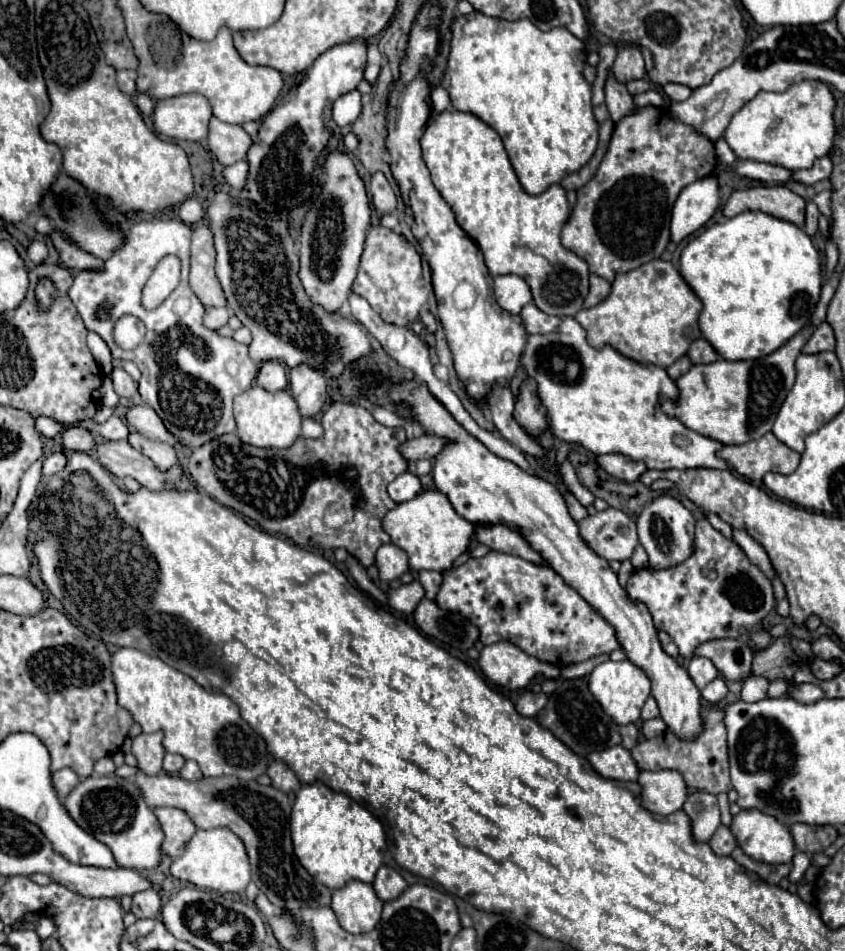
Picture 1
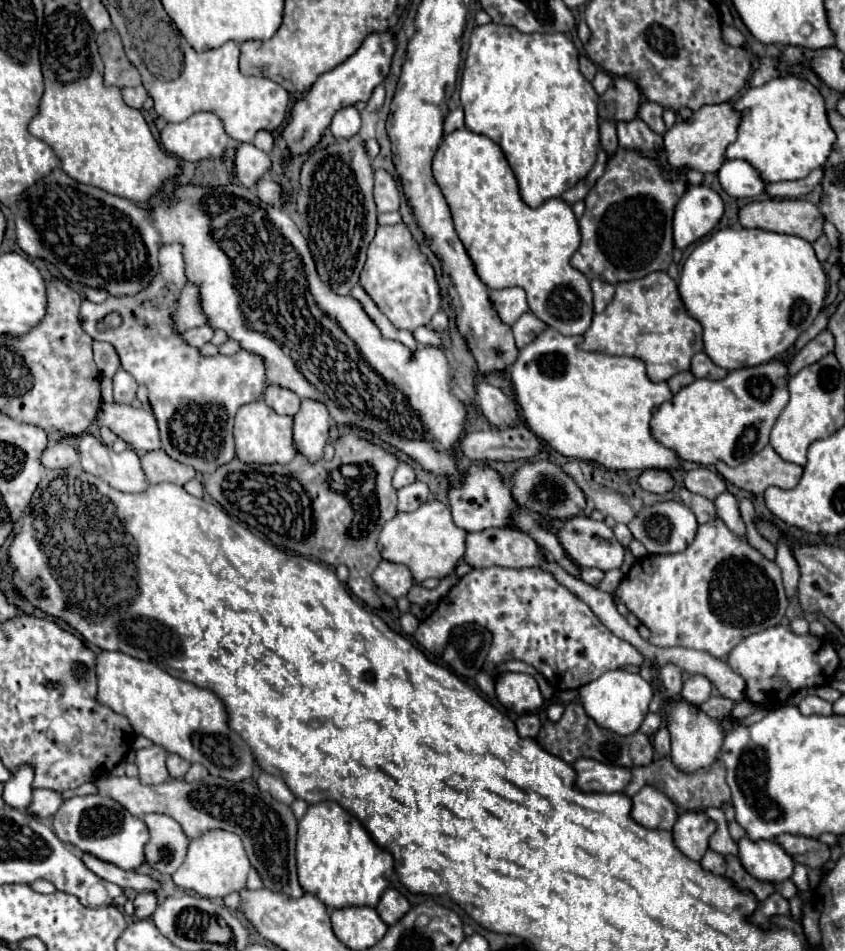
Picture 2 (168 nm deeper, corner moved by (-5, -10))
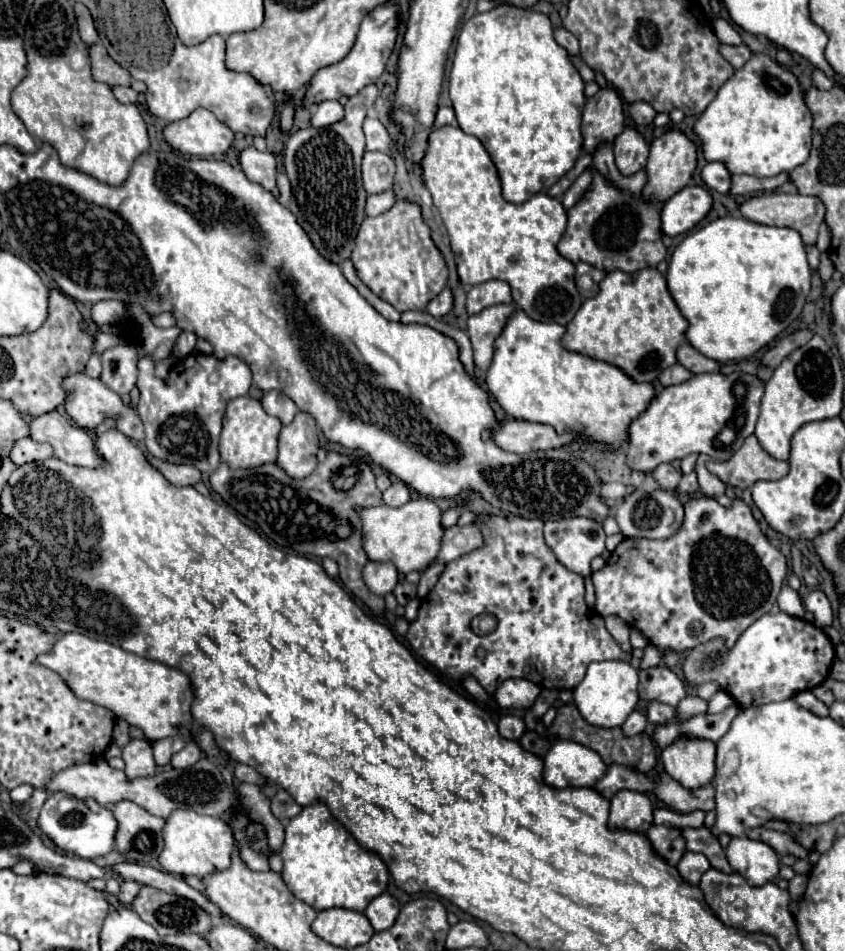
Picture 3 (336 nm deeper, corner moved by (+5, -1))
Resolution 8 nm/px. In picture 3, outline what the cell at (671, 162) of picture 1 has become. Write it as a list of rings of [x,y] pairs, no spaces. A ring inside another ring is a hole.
[[[593,169],[593,183],[583,199],[567,211],[567,229],[557,245],[559,253],[573,263],[589,263],[603,273],[625,271],[633,273],[645,267],[657,267],[665,259],[667,249],[661,241],[659,205],[647,203],[641,197],[631,197],[611,187]]]

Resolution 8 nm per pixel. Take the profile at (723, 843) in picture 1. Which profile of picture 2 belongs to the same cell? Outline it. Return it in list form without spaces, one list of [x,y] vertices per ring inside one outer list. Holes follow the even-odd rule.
[[[707,850],[703,860],[701,860],[701,866],[713,874],[725,874],[725,868],[727,868],[727,860],[723,854],[719,852],[713,852],[713,850]]]

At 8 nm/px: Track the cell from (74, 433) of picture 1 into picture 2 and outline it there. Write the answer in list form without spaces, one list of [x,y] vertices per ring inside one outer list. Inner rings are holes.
[[[59,442],[53,448],[47,448],[41,456],[41,464],[45,468],[69,468],[79,462],[79,454],[75,446],[69,442]]]

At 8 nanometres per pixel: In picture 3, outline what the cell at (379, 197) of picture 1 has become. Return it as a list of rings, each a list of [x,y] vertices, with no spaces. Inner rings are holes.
[[[365,151],[363,155],[363,185],[369,195],[383,193],[393,187],[395,159],[383,151]]]

